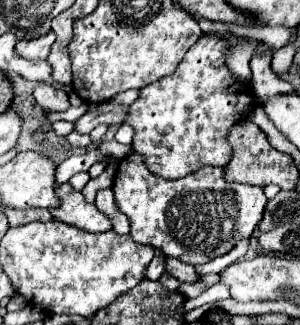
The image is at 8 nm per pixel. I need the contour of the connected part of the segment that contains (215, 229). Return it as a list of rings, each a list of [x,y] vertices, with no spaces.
[[[130,152],[126,158],[120,160],[112,190],[114,190],[114,200],[118,210],[126,214],[132,224],[132,230],[130,230],[132,240],[138,244],[150,244],[162,250],[164,256],[174,256],[186,264],[206,264],[208,260],[226,254],[240,238],[252,236],[252,232],[260,224],[264,206],[268,200],[260,186],[226,182],[224,168],[218,168],[218,166],[200,168],[194,174],[188,174],[178,180],[160,178],[146,168],[144,158],[136,152]]]

